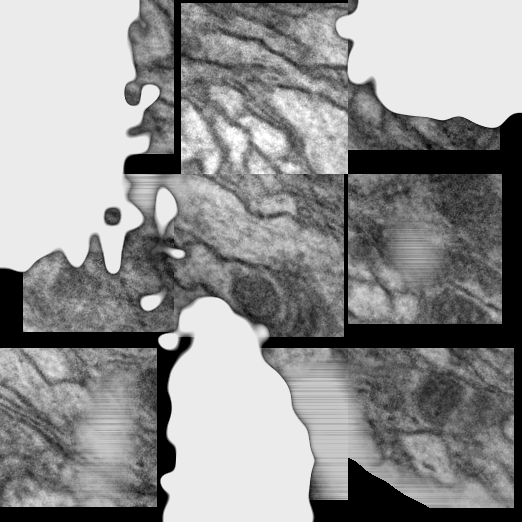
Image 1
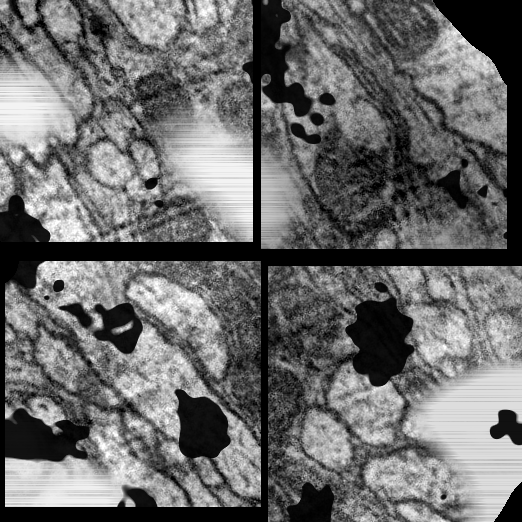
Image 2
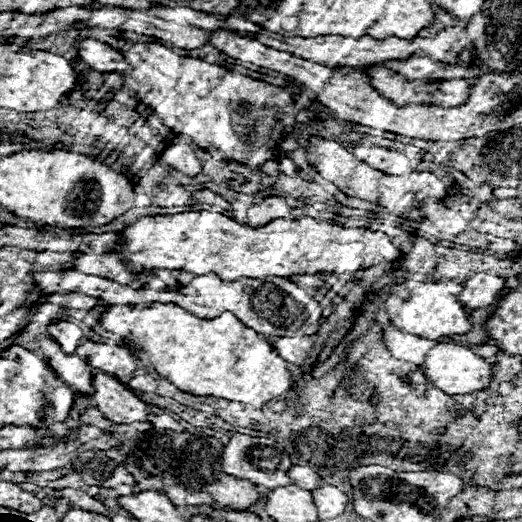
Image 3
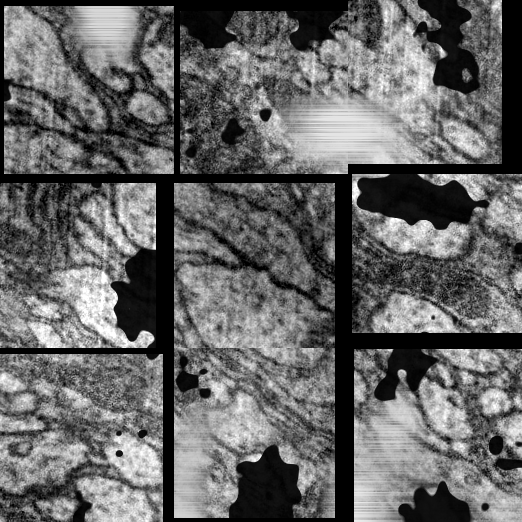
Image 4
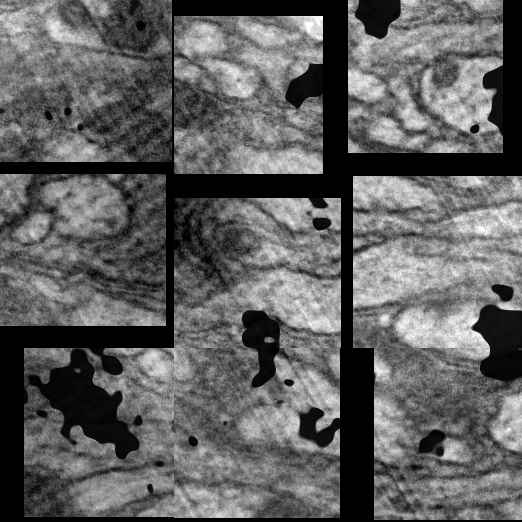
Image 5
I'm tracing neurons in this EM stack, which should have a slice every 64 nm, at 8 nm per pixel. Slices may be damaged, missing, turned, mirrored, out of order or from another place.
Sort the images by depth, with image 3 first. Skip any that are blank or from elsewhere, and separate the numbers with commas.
3, 1, 5, 4, 2

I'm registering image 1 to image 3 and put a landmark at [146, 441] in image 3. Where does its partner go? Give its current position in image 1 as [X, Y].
[436, 384]

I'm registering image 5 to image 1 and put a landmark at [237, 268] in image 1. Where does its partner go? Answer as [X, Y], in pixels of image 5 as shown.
[264, 261]

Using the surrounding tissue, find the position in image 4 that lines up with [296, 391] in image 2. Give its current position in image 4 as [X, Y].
[200, 162]

